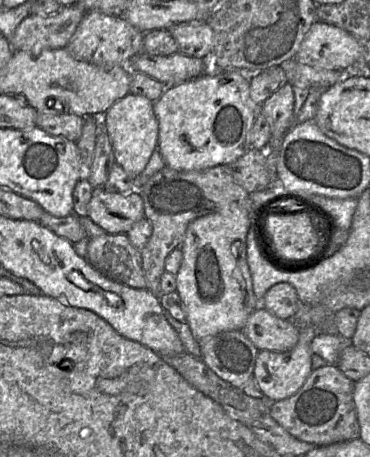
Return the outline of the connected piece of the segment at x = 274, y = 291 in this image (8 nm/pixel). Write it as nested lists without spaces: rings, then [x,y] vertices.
[[[280,282],[265,293],[263,307],[276,317],[290,320],[299,308],[299,298],[293,286]]]

